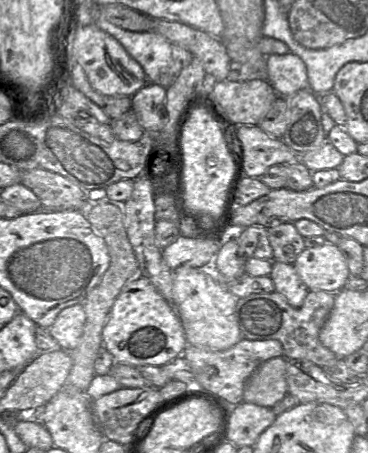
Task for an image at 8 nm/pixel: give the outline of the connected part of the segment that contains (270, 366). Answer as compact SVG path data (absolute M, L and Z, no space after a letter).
M275 357L263 362L251 374L243 390L243 402L272 408L288 393L287 360Z

